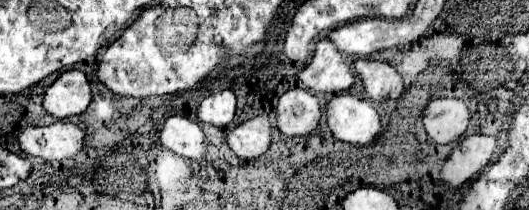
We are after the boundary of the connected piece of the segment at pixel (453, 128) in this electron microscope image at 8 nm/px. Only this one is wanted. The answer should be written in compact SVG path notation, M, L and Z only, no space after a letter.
M434 99L424 109L424 129L436 143L460 139L470 123L470 111L462 99Z

